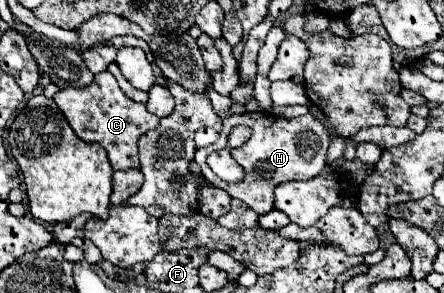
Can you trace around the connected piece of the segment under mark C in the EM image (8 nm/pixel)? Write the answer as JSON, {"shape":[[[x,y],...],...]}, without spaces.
{"shape":[[[100,72],[94,76],[92,84],[76,90],[64,88],[54,96],[54,102],[64,112],[68,124],[78,138],[86,142],[96,142],[108,152],[108,160],[114,170],[140,168],[138,162],[138,138],[158,126],[158,116],[152,116],[144,104],[132,102],[118,86],[116,78],[110,72]]]}

